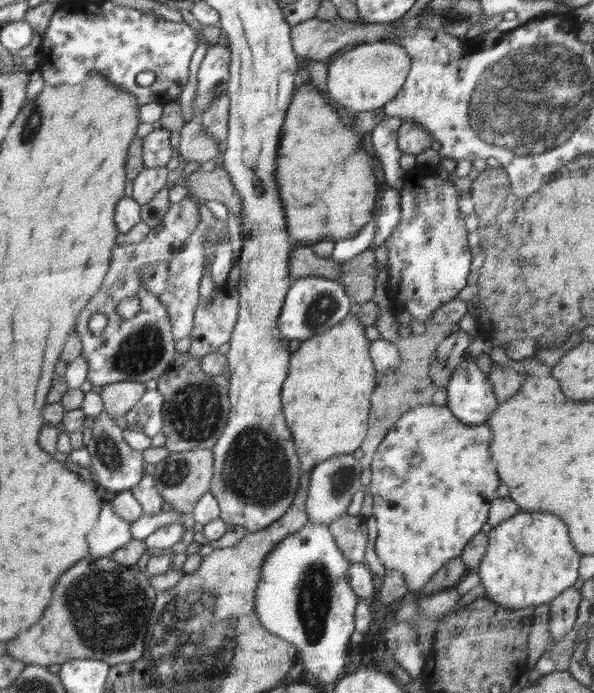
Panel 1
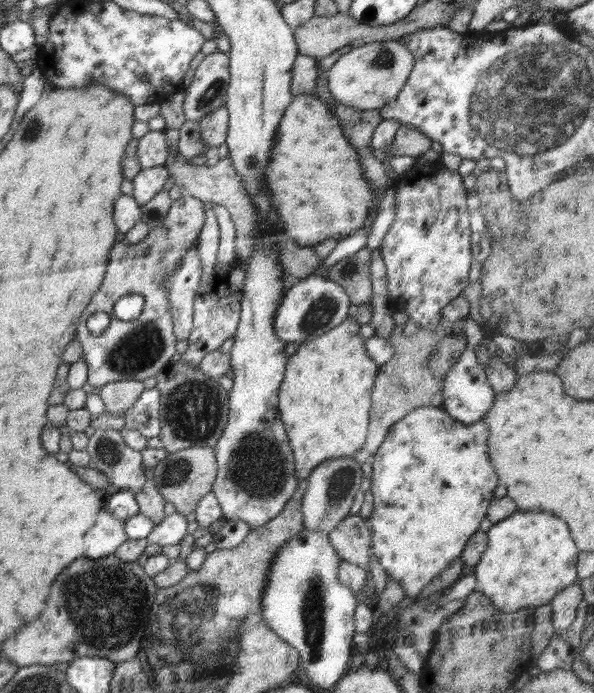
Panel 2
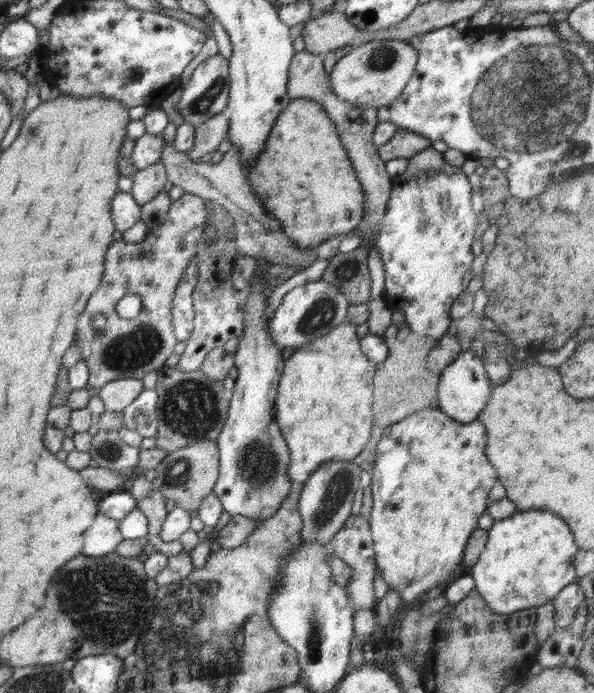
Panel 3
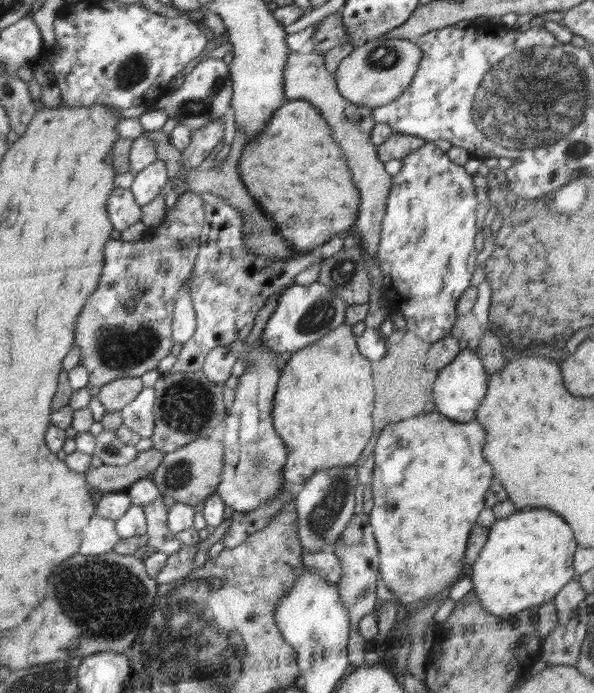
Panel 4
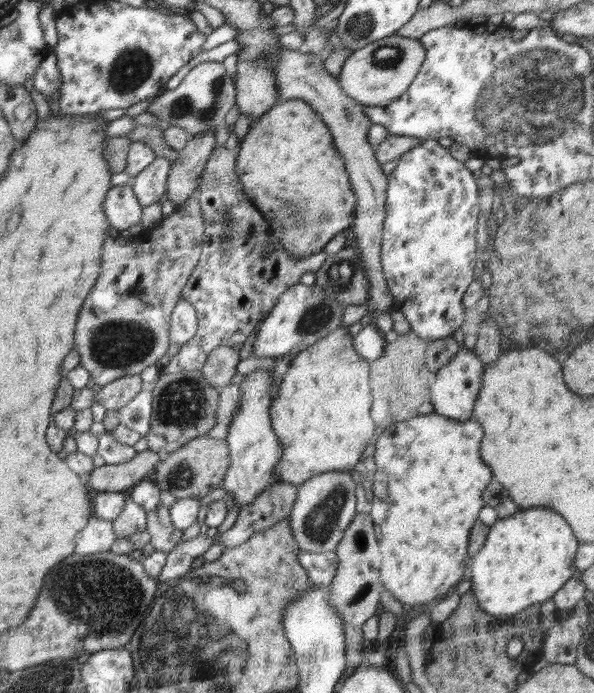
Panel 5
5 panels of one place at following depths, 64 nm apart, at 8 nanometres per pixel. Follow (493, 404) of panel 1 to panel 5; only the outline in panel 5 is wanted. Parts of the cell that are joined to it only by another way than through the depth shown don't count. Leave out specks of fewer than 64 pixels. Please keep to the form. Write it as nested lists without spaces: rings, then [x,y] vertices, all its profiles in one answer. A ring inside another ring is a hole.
[[[460,349],[451,358],[451,362],[438,369],[436,379],[430,385],[431,403],[434,406],[433,413],[459,421],[466,422],[472,418],[474,403],[480,395],[482,387],[482,373],[484,368],[482,362],[472,349]]]

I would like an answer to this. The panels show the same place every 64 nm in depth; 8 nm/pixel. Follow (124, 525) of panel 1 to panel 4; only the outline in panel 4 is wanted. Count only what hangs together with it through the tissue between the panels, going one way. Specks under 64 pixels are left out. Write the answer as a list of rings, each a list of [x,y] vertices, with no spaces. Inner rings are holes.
[[[98,514],[90,519],[90,524],[78,534],[80,536],[80,554],[99,555],[112,551],[121,539],[115,529],[115,520]]]

